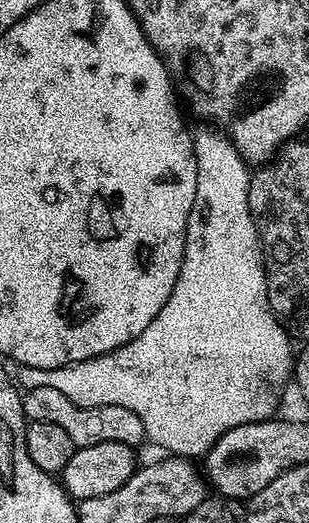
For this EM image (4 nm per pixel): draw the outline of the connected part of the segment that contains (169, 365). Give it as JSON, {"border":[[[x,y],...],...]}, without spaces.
{"border":[[[222,134],[215,135],[196,135],[194,137],[195,157],[197,158],[197,194],[193,198],[193,210],[189,210],[181,274],[177,274],[177,286],[173,286],[173,294],[169,294],[169,302],[165,302],[165,306],[161,306],[157,318],[153,318],[153,322],[149,322],[149,326],[145,326],[145,330],[141,330],[141,334],[137,334],[137,338],[133,338],[125,346],[112,352],[70,364],[68,368],[22,366],[18,369],[19,376],[17,372],[18,383],[24,389],[53,386],[53,390],[61,390],[61,394],[65,394],[65,398],[69,398],[69,402],[73,402],[77,406],[85,406],[86,408],[125,406],[125,410],[133,410],[133,414],[137,414],[137,418],[141,418],[143,435],[148,441],[152,440],[157,447],[164,448],[162,450],[164,453],[188,458],[206,457],[213,445],[221,438],[221,434],[225,434],[237,426],[252,424],[258,420],[272,419],[276,415],[275,407],[279,404],[279,395],[282,394],[287,380],[289,384],[293,376],[293,348],[291,352],[290,340],[292,337],[279,317],[272,312],[267,301],[267,270],[263,266],[263,245],[259,242],[259,228],[249,210],[249,194],[247,193],[251,185],[252,173],[249,171],[247,161],[231,145],[230,140]]]}

